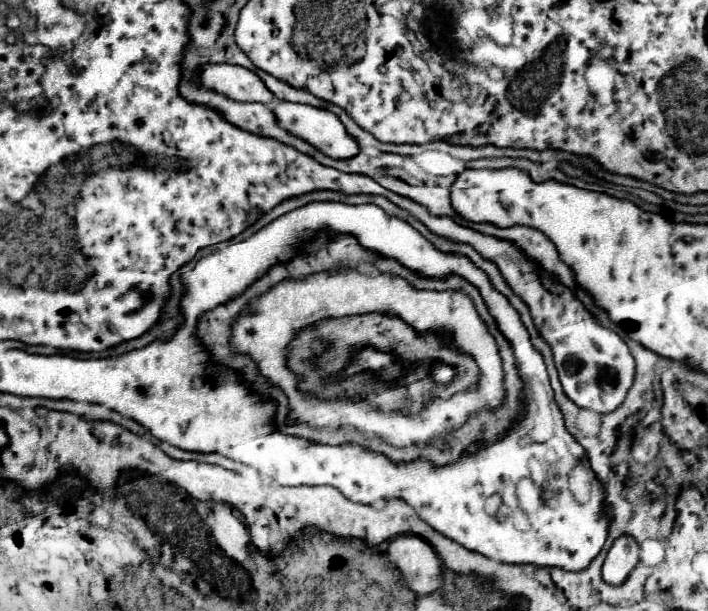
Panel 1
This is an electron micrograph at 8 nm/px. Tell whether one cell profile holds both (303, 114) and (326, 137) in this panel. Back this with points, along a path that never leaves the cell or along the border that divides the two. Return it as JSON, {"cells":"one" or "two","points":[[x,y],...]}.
{"cells":"one","points":[[317,125]]}

